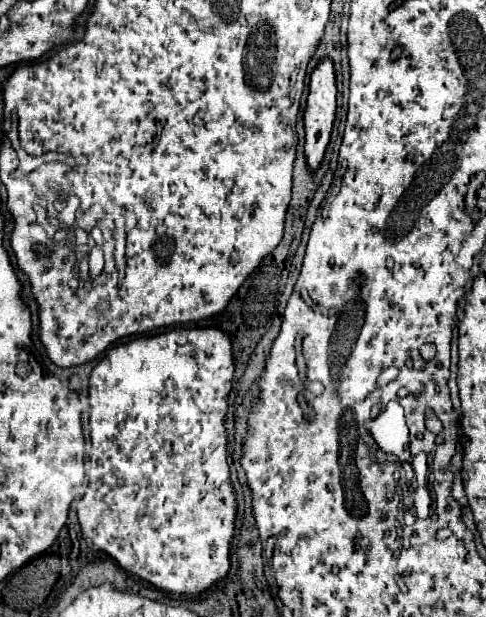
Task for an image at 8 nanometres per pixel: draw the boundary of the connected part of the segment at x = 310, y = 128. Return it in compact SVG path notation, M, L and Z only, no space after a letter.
M323 58L311 74L307 108L305 108L305 156L311 170L317 170L325 148L329 144L333 120L335 120L335 68L331 58Z

